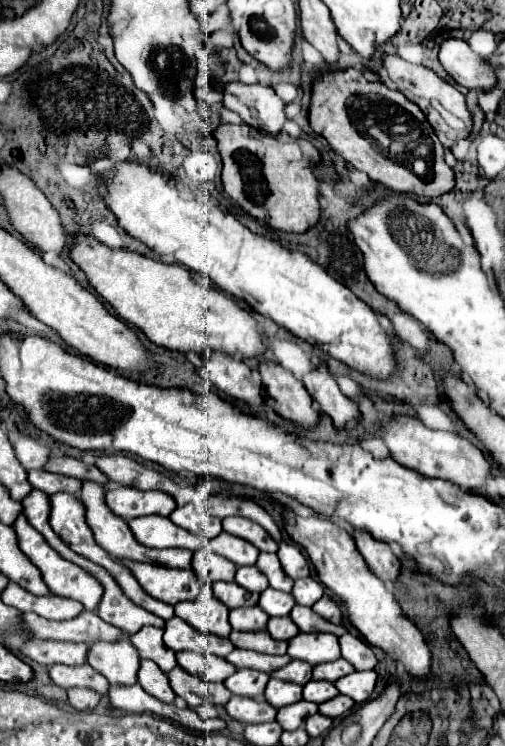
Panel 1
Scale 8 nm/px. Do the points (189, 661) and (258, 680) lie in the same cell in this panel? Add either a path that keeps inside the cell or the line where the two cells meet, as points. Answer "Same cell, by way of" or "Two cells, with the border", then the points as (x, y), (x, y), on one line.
Two cells, with the border (224, 683), (224, 680), (226, 680), (226, 678), (229, 678), (232, 674), (234, 674), (234, 672), (237, 669)

